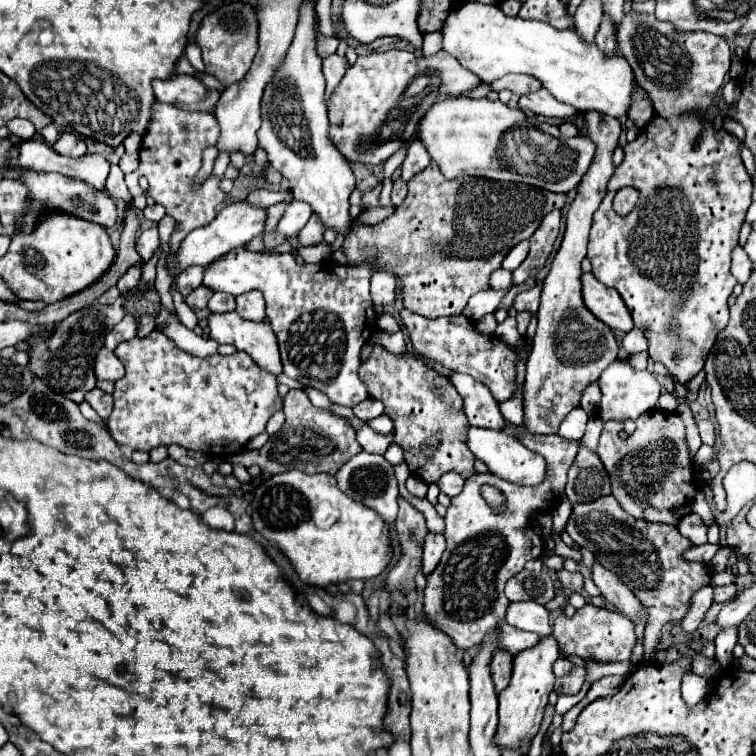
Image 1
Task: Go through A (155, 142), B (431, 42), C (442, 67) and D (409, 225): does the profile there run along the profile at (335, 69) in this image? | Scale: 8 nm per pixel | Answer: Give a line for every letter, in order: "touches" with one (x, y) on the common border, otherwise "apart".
A: apart
B: apart
C: touches (337, 85)
D: apart

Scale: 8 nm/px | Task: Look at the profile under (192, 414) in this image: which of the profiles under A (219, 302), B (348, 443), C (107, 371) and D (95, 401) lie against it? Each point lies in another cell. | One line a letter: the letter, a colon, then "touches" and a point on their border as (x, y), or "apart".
A: apart
B: touches (236, 453)
C: touches (122, 364)
D: touches (112, 406)

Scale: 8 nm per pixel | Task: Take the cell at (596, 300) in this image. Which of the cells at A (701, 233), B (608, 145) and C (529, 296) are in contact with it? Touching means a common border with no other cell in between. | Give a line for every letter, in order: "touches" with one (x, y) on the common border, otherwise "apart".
A: touches (617, 293)
B: touches (587, 307)
C: apart

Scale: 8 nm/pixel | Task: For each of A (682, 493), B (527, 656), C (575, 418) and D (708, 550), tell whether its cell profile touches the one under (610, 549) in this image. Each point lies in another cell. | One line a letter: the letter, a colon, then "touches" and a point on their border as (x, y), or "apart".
A: touches (624, 509)
B: apart
C: apart
D: touches (693, 560)

